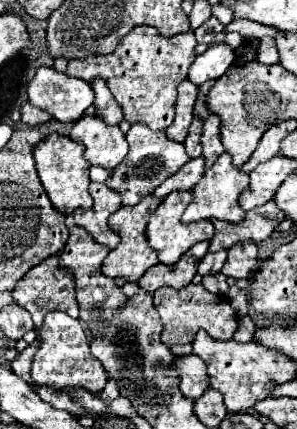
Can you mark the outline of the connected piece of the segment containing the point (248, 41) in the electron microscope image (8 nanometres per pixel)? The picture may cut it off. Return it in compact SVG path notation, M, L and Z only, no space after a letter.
M245 38L243 43L234 51L233 66L243 66L250 61L256 60L258 44L258 39Z

